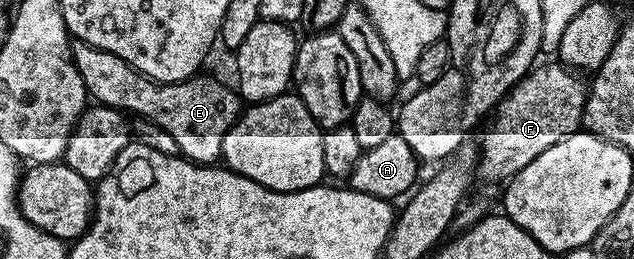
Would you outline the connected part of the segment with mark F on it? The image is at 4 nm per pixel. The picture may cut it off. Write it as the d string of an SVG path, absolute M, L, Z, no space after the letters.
M539 63L531 68L494 109L494 125L480 139L477 175L481 179L499 185L509 182L517 172L524 170L524 166L528 166L528 162L532 162L532 158L540 158L548 146L564 142L564 138L582 128L587 81L577 71L553 63Z

